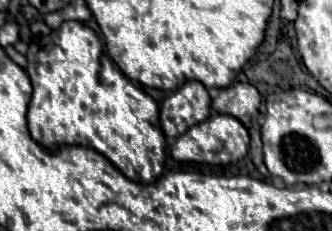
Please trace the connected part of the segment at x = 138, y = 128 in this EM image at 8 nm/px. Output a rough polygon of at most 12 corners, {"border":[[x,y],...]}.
{"border":[[84,22],[26,52],[28,130],[162,174],[158,104]]}

